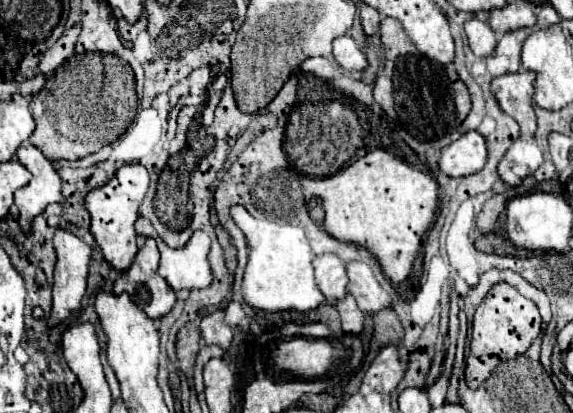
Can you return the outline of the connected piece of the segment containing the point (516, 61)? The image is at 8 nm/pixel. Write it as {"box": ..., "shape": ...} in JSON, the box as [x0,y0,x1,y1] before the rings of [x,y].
{"box":[495,28,533,72],"shape":[[[519,28],[513,32],[507,32],[499,38],[495,52],[509,58],[509,72],[517,72],[521,66],[521,46],[523,40],[533,32],[533,28]]]}

